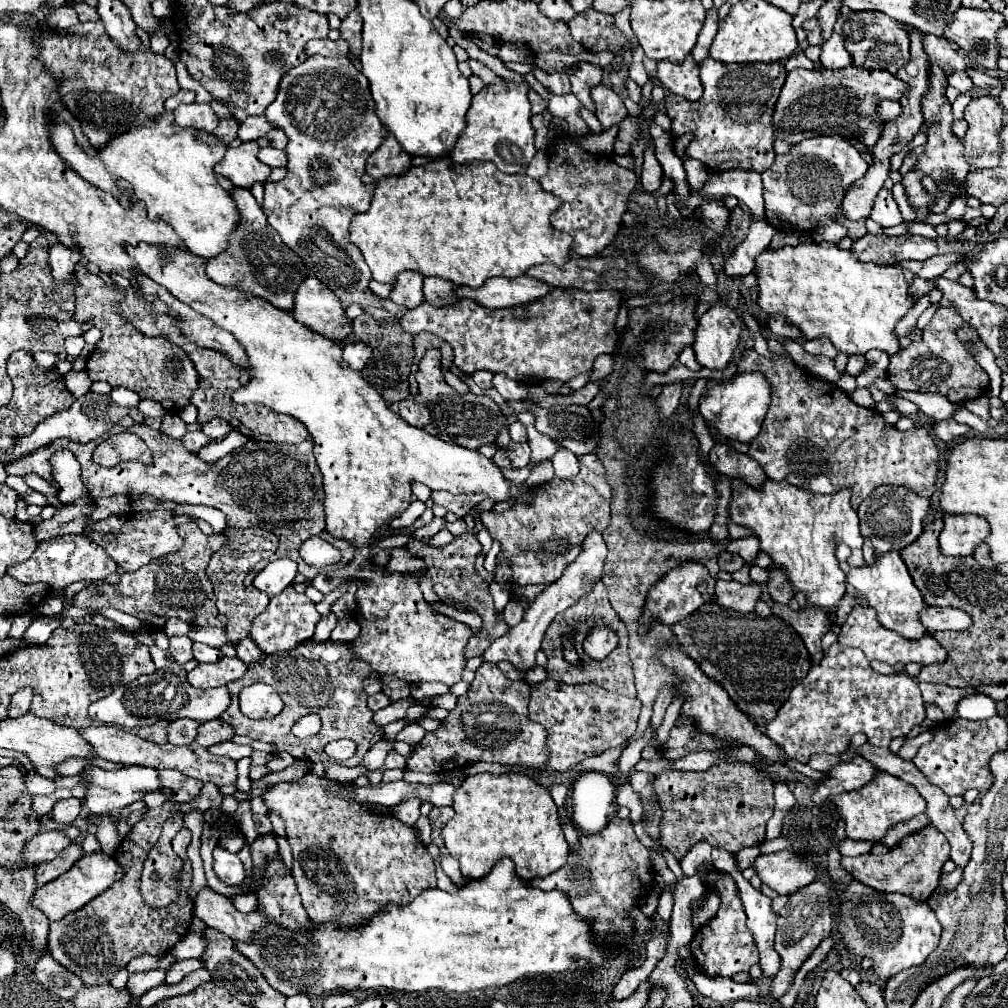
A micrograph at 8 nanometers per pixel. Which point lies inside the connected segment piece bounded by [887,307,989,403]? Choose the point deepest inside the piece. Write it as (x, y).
(940, 363)

